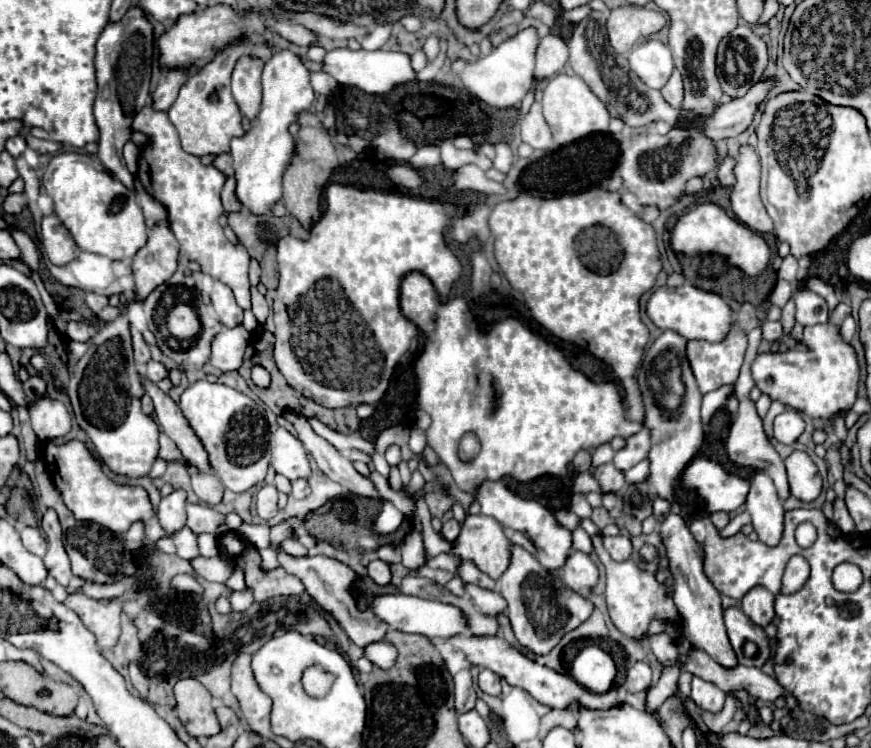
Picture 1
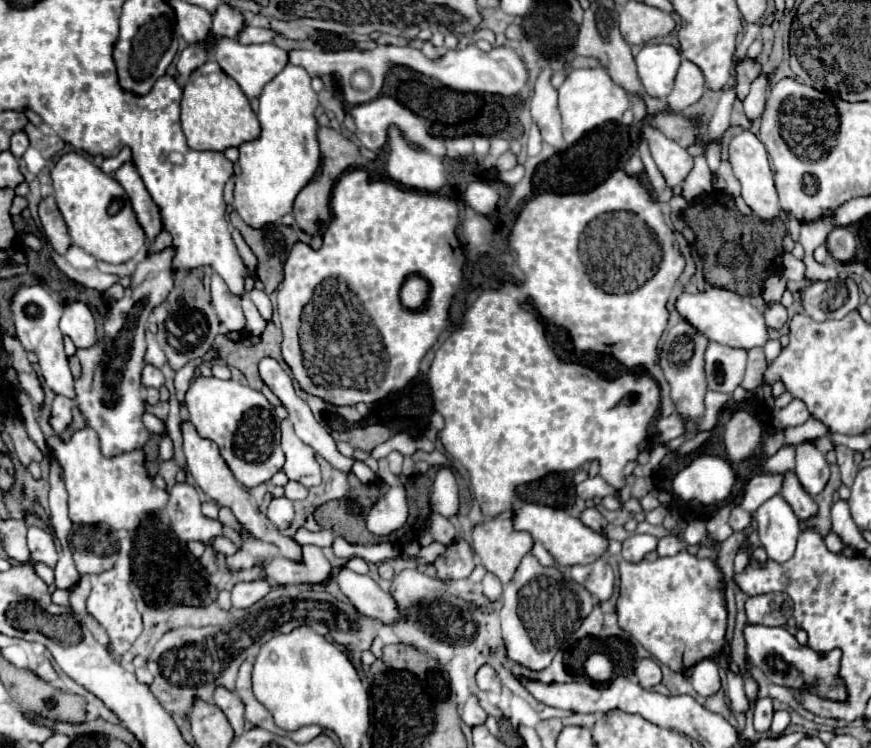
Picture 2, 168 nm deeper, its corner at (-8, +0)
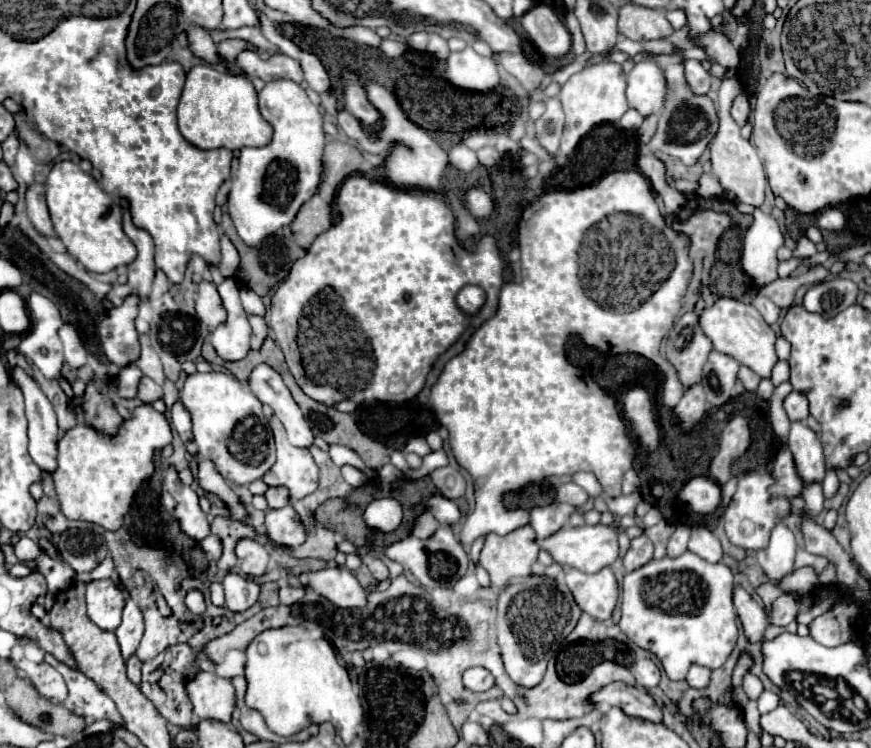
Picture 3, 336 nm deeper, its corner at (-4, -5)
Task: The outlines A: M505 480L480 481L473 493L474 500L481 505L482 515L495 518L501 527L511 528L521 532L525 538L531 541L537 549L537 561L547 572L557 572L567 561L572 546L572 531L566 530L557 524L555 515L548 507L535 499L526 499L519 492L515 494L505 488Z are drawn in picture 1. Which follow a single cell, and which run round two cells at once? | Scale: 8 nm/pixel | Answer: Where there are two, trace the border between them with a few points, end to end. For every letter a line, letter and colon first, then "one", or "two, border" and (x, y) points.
A: one

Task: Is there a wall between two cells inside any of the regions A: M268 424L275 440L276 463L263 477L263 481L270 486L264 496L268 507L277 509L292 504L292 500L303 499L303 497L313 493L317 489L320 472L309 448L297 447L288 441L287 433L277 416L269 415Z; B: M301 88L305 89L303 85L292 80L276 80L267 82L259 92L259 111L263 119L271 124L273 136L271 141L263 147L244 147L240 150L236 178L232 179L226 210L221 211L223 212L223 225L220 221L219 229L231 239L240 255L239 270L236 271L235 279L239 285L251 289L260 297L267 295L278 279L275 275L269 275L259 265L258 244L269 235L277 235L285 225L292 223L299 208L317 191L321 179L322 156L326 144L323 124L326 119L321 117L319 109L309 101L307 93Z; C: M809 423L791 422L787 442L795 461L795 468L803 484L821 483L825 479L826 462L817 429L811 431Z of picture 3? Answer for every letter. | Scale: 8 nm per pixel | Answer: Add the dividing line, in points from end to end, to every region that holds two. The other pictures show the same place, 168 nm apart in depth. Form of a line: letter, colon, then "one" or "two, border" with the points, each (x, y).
A: two, border (270, 487), (282, 485), (292, 499)
B: two, border (226, 209), (238, 236), (246, 244), (257, 246)
C: one

